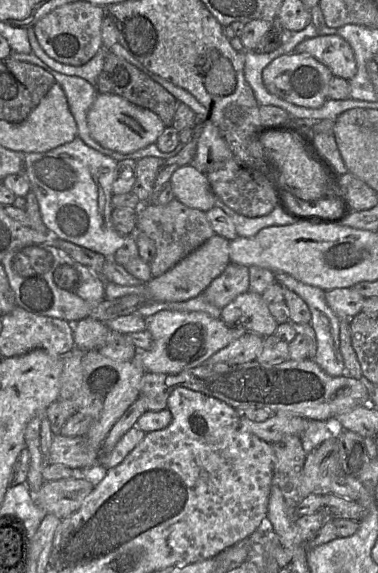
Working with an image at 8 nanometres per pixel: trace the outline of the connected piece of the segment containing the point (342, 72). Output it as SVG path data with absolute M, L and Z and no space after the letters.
M338 34L318 35L297 45L295 52L310 55L327 66L335 77L352 79L357 71L353 49Z

